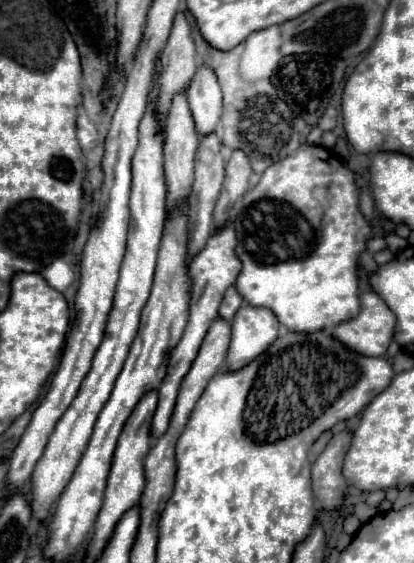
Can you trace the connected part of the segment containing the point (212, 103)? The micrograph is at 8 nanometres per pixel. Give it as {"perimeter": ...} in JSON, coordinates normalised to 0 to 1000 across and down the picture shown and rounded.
{"perimeter":[[[483,115],[449,162],[449,172],[478,240],[493,243],[517,236],[536,204],[536,162],[507,119]]]}

